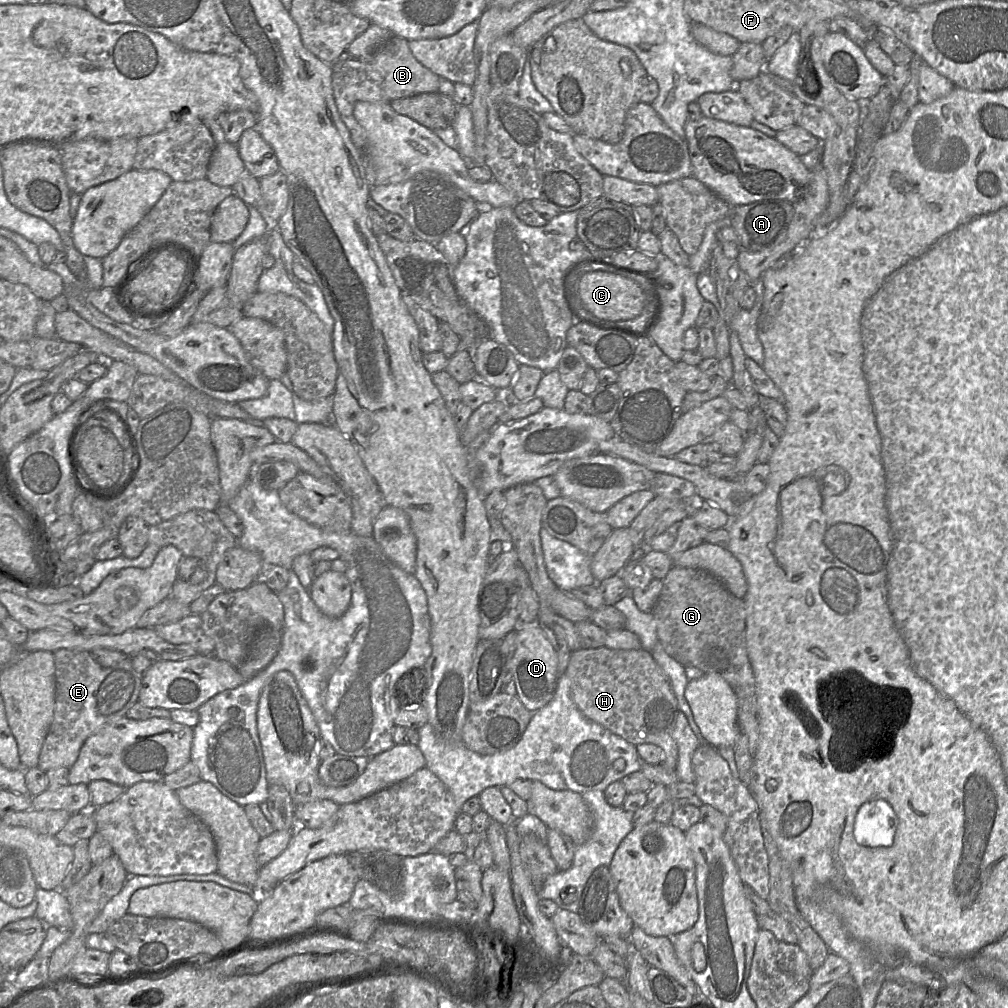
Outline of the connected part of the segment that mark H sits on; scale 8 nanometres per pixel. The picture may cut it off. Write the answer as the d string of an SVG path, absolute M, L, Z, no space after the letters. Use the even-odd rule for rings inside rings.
M609 647L579 649L571 653L566 675L577 708L588 719L602 725L633 745L652 743L664 751L661 763L675 770L678 745L673 738L678 701L670 682L652 654L644 649Z

